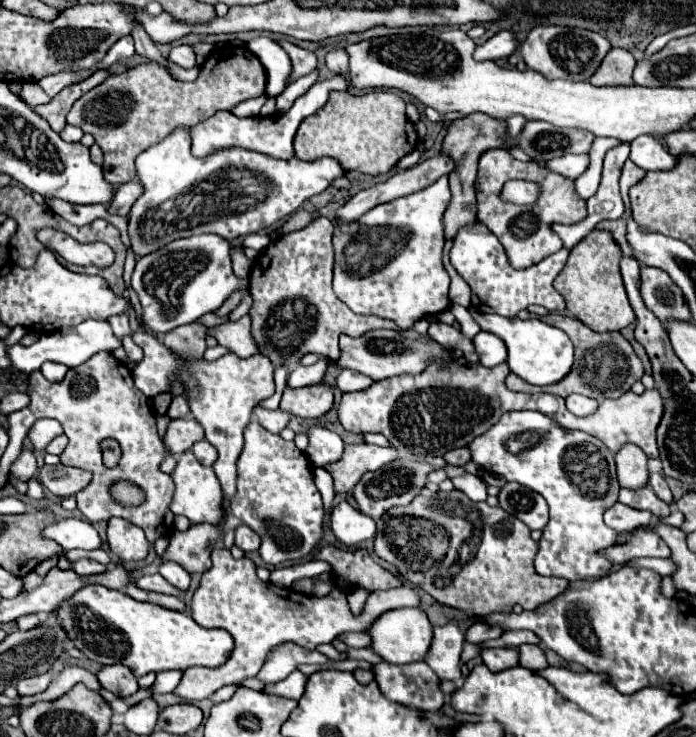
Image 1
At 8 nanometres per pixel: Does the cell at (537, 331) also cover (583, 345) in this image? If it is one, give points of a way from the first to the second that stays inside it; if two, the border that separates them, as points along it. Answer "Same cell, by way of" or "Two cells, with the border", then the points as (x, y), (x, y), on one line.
Two cells, with the border (561, 380), (567, 375), (567, 372), (570, 372), (571, 364), (574, 362), (574, 346), (564, 331), (544, 323), (544, 320), (541, 320), (541, 318)

